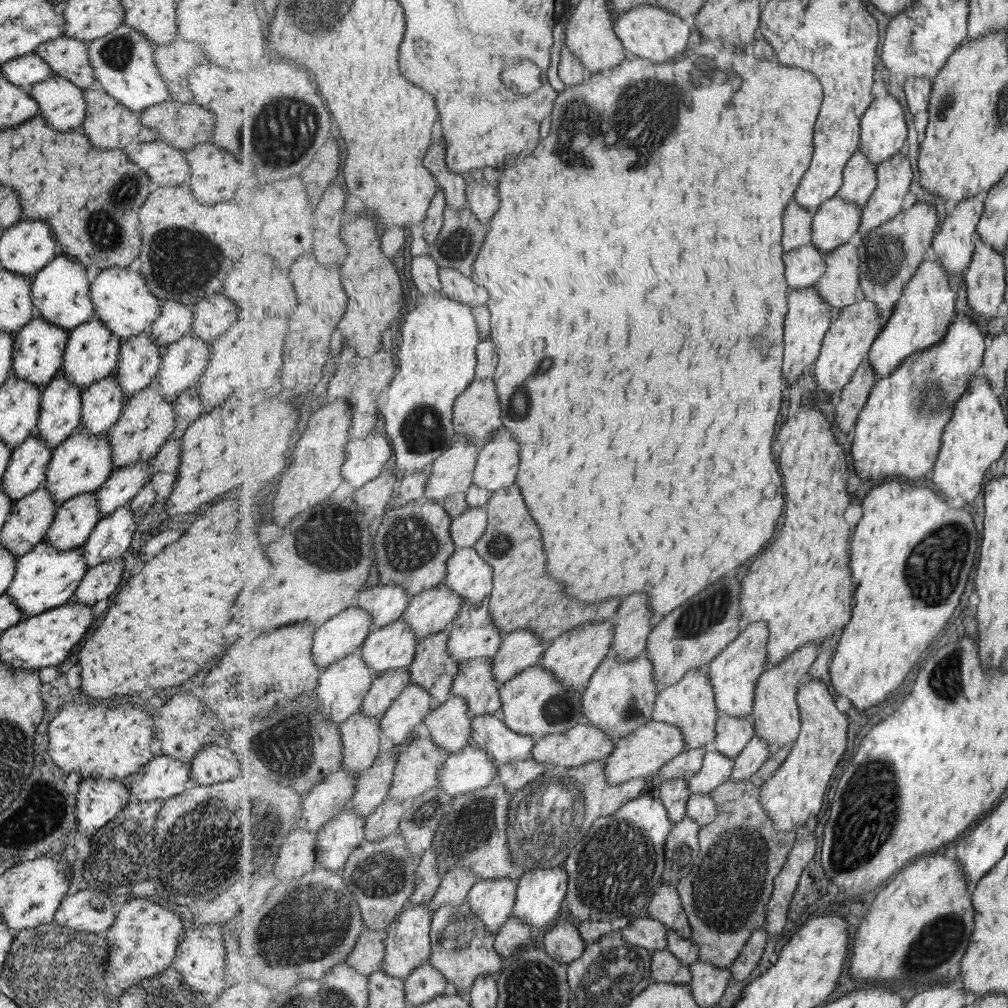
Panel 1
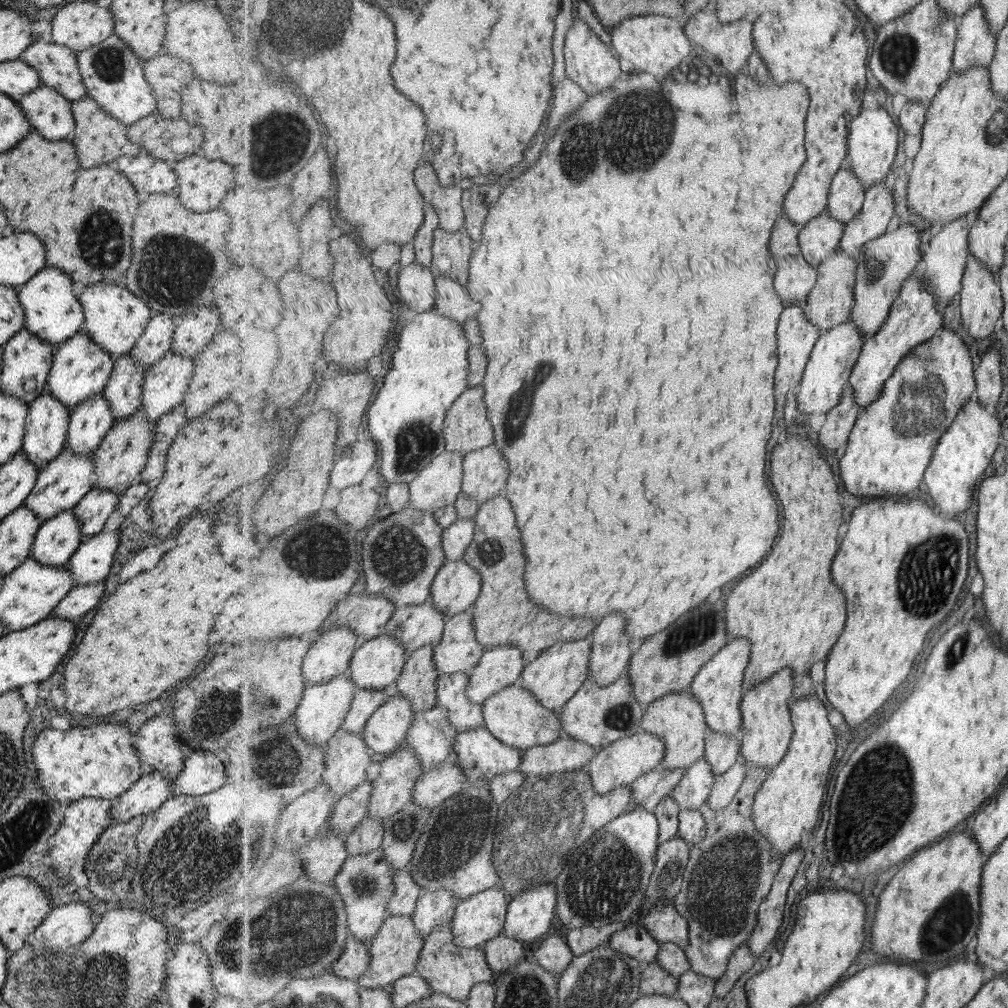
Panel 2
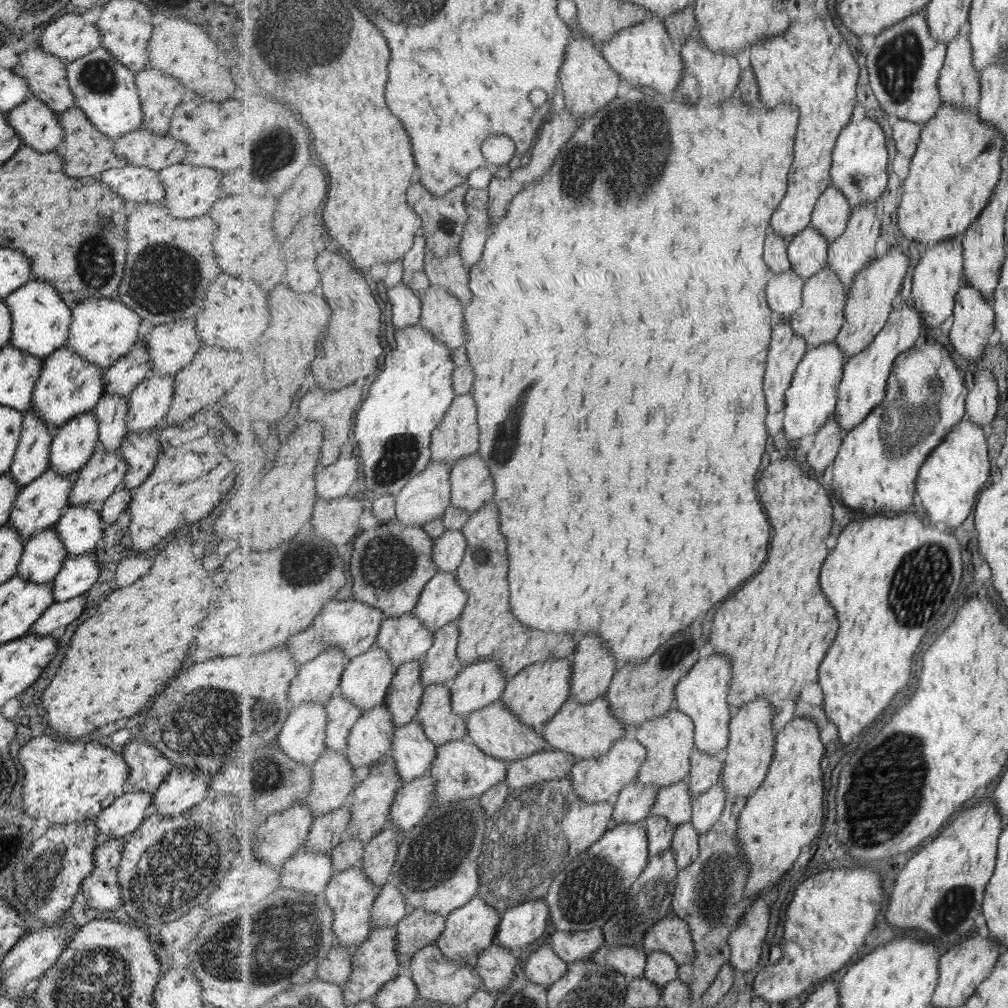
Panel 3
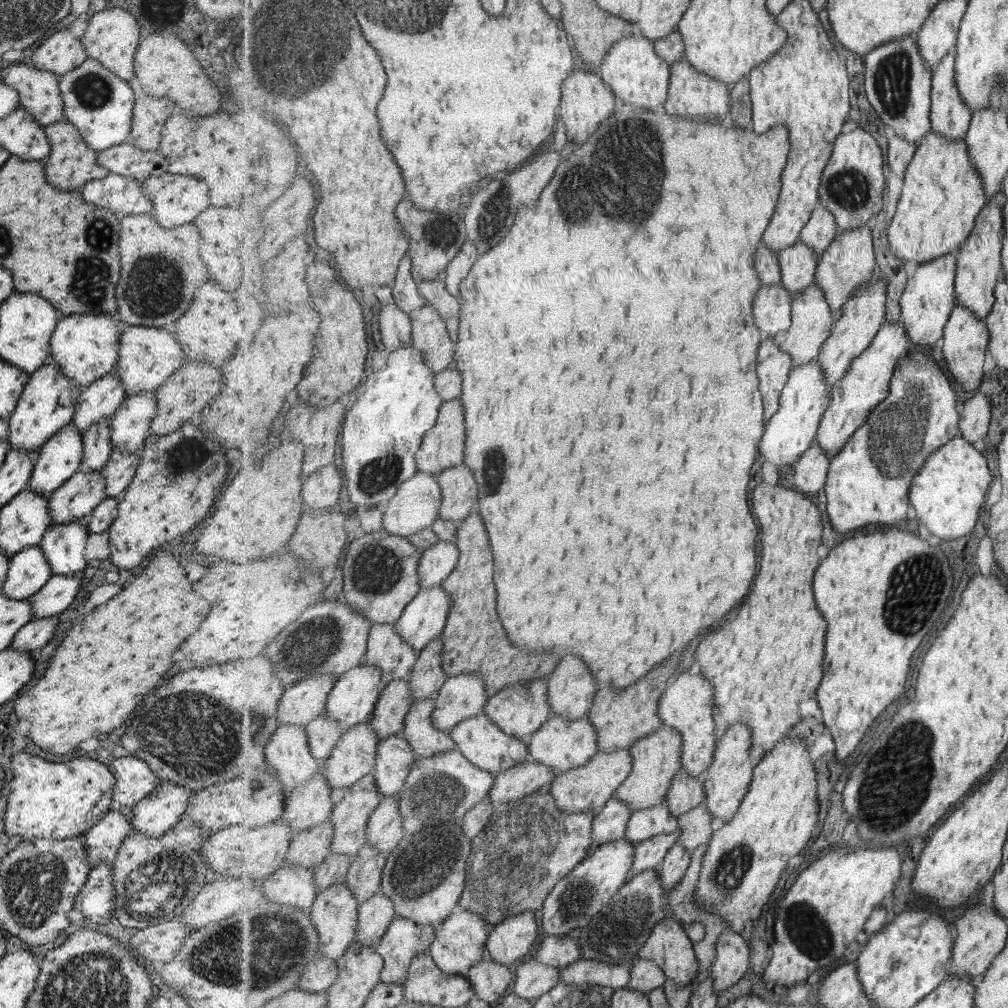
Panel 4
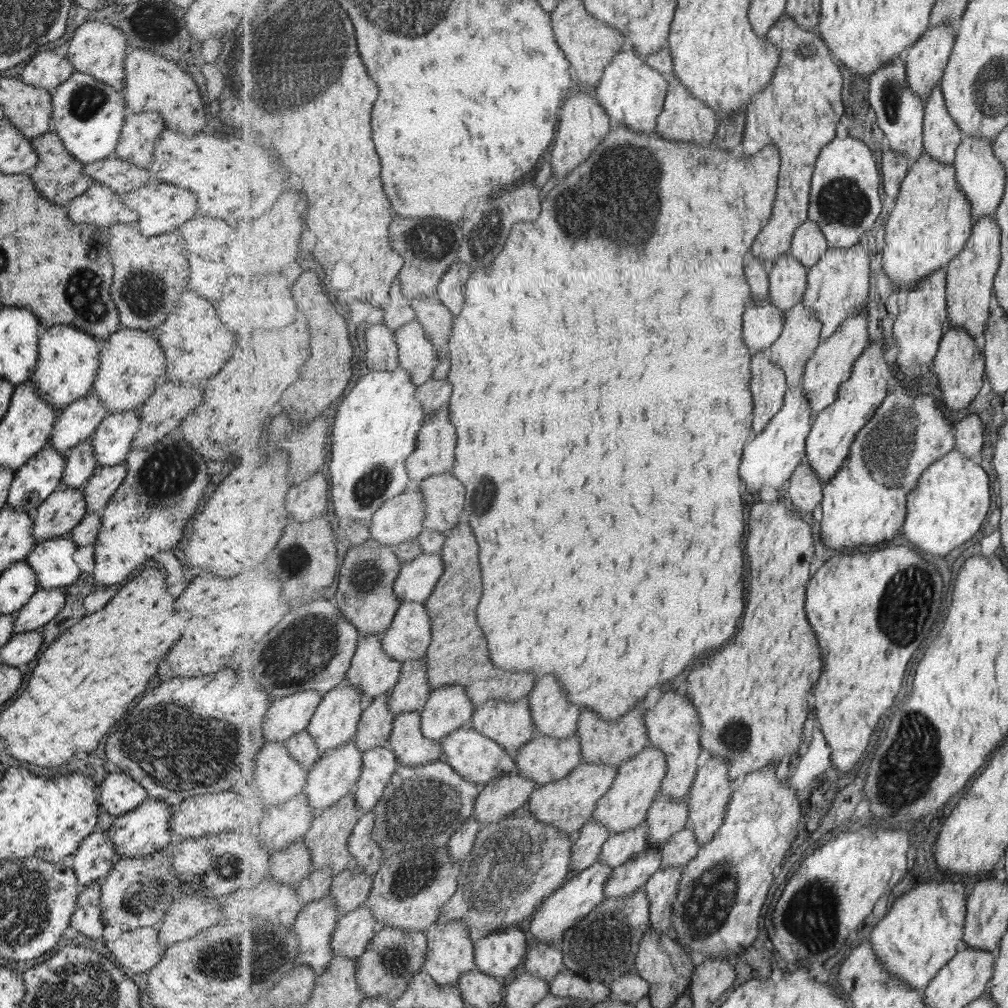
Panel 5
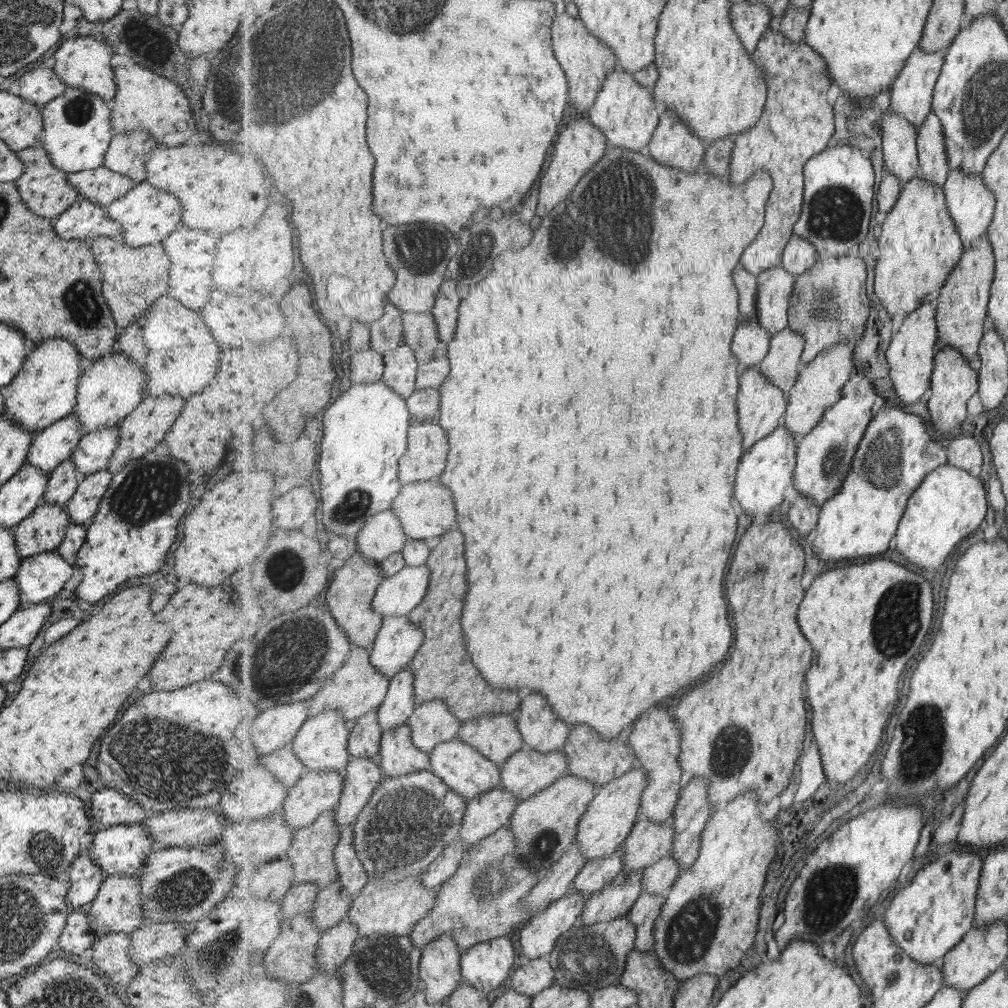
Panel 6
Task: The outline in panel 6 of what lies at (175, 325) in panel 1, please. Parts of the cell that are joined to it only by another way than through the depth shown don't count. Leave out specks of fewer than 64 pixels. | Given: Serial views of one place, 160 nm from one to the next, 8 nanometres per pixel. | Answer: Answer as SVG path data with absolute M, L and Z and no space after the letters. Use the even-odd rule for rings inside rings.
M71 413L35 433L25 463L39 467L46 474L70 456L82 437L82 428Z

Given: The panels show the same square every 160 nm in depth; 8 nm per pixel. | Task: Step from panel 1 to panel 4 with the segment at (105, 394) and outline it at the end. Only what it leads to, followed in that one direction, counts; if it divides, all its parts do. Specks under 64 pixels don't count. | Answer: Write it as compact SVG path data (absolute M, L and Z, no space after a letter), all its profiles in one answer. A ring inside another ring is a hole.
M73 423L62 426L34 453L34 465L25 489L47 495L79 470L82 436Z

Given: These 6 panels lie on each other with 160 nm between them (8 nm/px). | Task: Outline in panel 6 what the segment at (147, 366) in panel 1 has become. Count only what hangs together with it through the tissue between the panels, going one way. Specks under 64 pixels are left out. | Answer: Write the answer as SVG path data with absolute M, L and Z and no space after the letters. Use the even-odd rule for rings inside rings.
M67 457L48 473L41 503L64 505L75 492L80 478L73 461Z

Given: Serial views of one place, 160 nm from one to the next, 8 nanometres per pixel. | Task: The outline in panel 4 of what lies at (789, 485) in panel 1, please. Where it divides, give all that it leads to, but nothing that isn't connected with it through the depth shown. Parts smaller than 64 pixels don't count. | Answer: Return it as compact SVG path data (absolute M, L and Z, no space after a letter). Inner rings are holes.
M760 483L753 488L752 499L753 511L757 514L757 518L761 520L761 570L757 574L757 582L753 584L753 590L749 592L749 598L745 598L745 602L737 610L733 610L733 614L717 628L713 628L713 632L701 642L699 650L695 652L695 668L699 670L699 673L703 673L706 677L709 677L716 690L716 705L714 706L714 717L716 718L717 729L727 728L727 731L740 724L747 724L751 727L751 734L753 734L753 750L762 757L769 754L773 748L779 745L779 742L783 742L787 737L789 731L793 731L793 727L799 720L799 704L803 700L809 700L813 694L815 694L815 688L819 688L821 680L823 680L823 658L825 658L825 640L827 640L827 626L829 622L825 620L825 616L821 614L821 610L817 608L817 602L815 602L815 594L813 594L813 578L815 578L815 570L820 568L822 563L819 554L817 554L817 548L821 544L821 538L823 538L823 518L821 518L821 512L817 508L817 500L815 496L808 496L805 493L794 489L787 489L780 485L770 487L765 483Z

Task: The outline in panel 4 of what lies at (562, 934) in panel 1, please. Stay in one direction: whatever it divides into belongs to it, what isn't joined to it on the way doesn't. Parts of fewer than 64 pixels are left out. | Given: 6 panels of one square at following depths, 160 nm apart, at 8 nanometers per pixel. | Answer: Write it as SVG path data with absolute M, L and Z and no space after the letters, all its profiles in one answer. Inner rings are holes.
M534 957L517 965L515 973L513 993L525 1000L536 1000L563 982L562 969L545 964Z

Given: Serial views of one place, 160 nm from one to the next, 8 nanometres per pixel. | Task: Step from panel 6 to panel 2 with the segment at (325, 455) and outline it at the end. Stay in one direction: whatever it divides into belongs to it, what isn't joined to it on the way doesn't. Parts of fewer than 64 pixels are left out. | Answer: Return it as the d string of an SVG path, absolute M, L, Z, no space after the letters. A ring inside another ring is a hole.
M435 311L415 314L414 319L403 325L398 340L398 351L393 354L392 369L384 377L384 382L376 399L368 408L371 438L380 450L379 473L389 484L410 483L419 477L421 471L440 454L446 451L444 426L453 403L470 387L468 382L470 362L469 344L463 324L447 315Z

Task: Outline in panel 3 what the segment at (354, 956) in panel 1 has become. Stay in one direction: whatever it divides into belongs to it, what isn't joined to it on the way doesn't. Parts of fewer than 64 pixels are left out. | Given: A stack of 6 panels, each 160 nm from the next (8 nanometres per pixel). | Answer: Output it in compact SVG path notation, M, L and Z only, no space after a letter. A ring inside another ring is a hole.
M338 944L331 949L328 957L318 965L318 976L327 982L344 986L353 972L354 949Z

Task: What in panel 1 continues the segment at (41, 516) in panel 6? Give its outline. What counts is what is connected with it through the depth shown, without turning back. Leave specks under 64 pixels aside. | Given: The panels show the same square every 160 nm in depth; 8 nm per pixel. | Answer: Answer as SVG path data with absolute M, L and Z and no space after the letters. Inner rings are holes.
M153 384L127 398L119 418L106 432L110 444L112 472L125 465L149 461L156 455L159 447L170 438L171 431L174 429L173 405L174 402L164 399Z

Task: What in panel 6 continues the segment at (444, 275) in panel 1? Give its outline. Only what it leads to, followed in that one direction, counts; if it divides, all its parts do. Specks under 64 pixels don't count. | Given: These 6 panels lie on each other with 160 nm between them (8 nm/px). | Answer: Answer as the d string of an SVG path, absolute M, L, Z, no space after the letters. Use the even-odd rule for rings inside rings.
M403 341L395 350L384 354L384 361L386 369L381 380L409 398L417 390L415 381L421 365L416 350Z

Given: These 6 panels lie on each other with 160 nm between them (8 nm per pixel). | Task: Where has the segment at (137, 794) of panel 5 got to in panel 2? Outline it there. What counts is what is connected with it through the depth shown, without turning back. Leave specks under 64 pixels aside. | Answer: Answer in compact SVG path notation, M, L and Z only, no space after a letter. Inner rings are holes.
M159 714L149 726L139 724L133 734L133 750L139 764L145 763L166 779L173 780L190 752L187 745L175 738L173 718Z

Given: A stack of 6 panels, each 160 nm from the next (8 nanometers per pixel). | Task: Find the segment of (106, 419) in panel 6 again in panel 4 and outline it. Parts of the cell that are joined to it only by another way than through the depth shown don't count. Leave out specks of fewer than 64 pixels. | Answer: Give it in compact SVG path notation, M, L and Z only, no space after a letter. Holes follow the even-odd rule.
M127 326L120 331L117 343L118 357L113 370L121 382L125 397L155 392L184 362L184 352L167 327Z

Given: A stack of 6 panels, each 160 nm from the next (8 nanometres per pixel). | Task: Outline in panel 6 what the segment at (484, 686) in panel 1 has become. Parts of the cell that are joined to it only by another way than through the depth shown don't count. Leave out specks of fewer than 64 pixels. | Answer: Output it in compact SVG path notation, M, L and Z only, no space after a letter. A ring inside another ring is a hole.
M408 723L395 728L395 730L386 730L384 732L380 749L380 767L383 774L385 774L385 778L427 770L431 768L431 758L429 756L430 754L425 754L423 750L417 748L417 745L413 744L412 730Z

